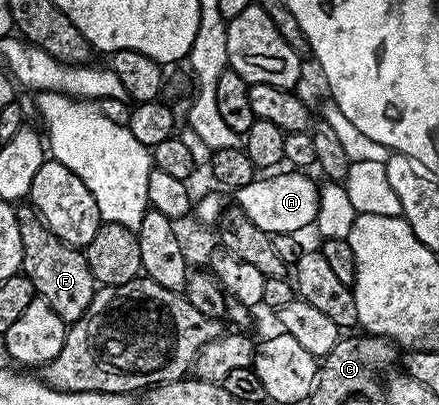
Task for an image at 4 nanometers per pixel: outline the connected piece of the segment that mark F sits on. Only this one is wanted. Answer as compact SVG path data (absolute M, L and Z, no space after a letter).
M24 206L16 208L16 217L22 234L20 267L23 275L30 278L37 297L46 301L50 310L54 310L54 314L58 314L58 318L62 318L65 325L72 324L78 318L82 318L82 314L86 314L86 306L90 306L98 287L95 278L92 277L87 255L81 249L72 248L58 239L36 215L35 208L22 207Z

